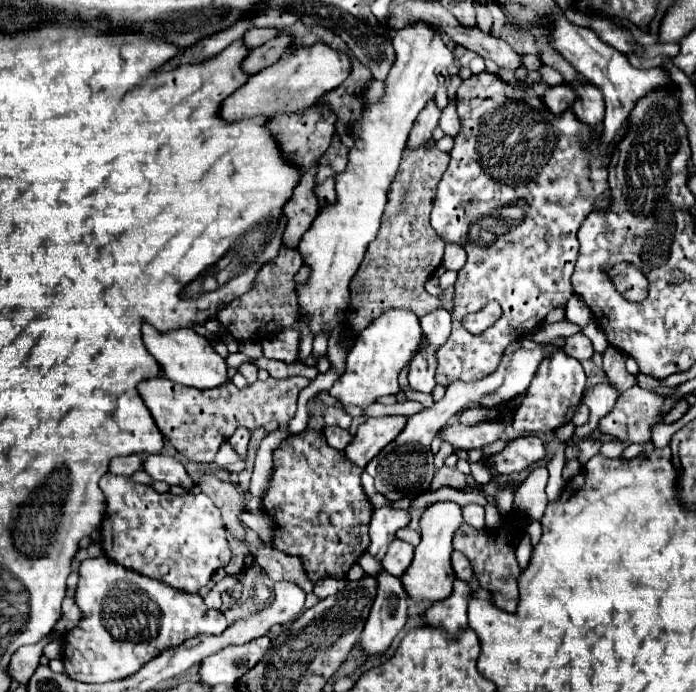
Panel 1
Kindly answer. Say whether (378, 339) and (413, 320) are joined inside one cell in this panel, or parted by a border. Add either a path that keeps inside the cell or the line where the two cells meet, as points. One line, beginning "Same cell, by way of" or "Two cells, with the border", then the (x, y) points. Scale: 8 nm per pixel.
Same cell, by way of (393, 332)

